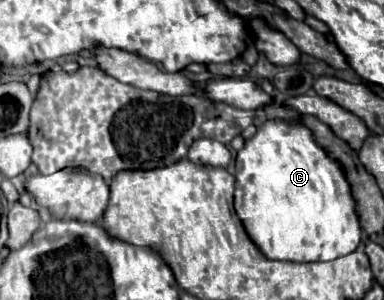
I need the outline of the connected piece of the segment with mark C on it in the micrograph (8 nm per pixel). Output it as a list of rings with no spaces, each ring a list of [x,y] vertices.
[[[270,119],[258,127],[252,139],[246,141],[244,149],[240,149],[236,155],[234,207],[246,227],[246,233],[268,259],[332,261],[356,251],[356,247],[362,243],[356,201],[352,201],[344,167],[338,159],[328,155],[312,131],[302,123]]]

